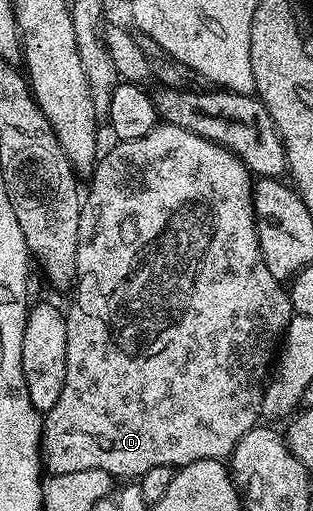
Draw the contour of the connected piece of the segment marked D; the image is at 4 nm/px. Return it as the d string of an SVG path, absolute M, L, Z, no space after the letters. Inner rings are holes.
M161 121L156 127L150 129L143 137L134 139L123 139L114 142L114 147L109 152L98 158L89 183L89 195L84 196L81 205L81 216L79 217L79 241L77 242L77 311L81 315L65 315L65 328L67 329L67 377L63 377L63 393L59 393L59 401L44 416L41 429L41 458L43 467L50 476L62 475L63 473L79 473L79 469L103 469L108 475L120 477L140 477L147 473L147 469L156 467L172 467L180 469L188 463L203 461L204 459L220 459L233 454L235 445L243 433L247 433L252 427L258 426L262 418L261 399L265 395L265 384L267 376L271 371L271 364L275 359L275 352L279 347L279 340L284 336L285 327L289 324L294 314L293 307L289 304L288 290L283 286L282 280L271 277L271 269L263 261L263 253L259 249L259 237L257 236L257 220L253 214L253 184L254 176L251 174L245 162L235 153L231 153L223 145L212 143L210 139L199 137L190 131L182 131L181 128Z

